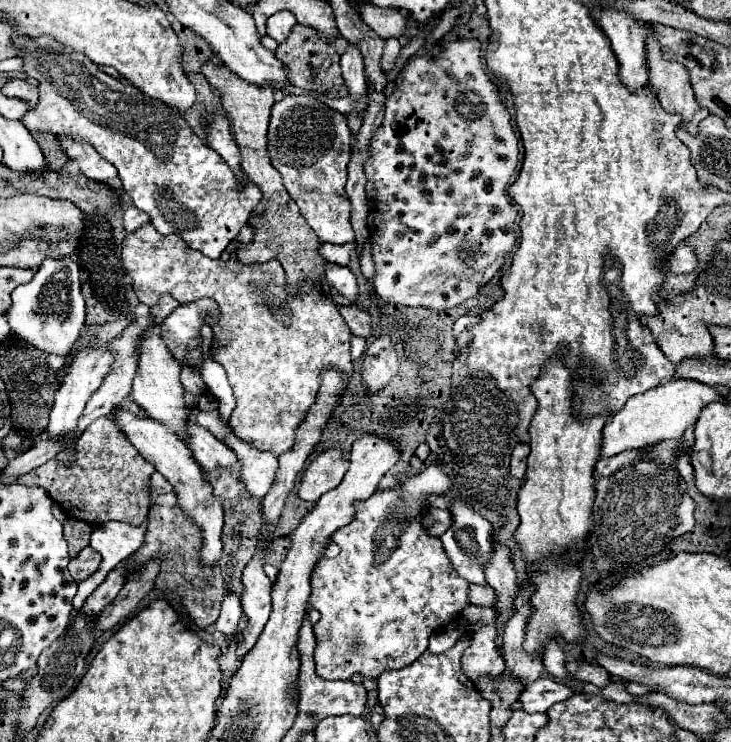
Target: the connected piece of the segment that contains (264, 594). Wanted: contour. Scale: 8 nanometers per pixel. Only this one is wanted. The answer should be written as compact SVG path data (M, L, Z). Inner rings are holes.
M261 548L253 554L253 558L247 562L241 582L243 582L243 594L241 594L241 606L243 614L247 618L247 626L243 630L243 644L237 646L237 666L241 664L241 658L253 648L259 634L263 632L269 614L271 614L271 580L263 572L263 564L267 560L267 554L261 554Z

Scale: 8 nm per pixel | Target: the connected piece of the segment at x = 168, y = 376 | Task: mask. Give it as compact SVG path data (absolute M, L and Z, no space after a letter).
M157 320L147 332L143 332L139 342L139 364L137 374L133 378L133 400L147 412L147 416L155 418L163 426L171 428L179 438L185 438L187 426L189 426L189 412L183 402L183 386L179 382L181 364L169 354L169 348L165 346L165 340L161 338L161 322Z

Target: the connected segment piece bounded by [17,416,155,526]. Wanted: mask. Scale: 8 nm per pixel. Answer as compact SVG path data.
M103 416L91 422L77 440L77 462L73 466L49 460L33 472L19 476L17 482L45 488L71 518L79 518L89 524L119 520L139 526L145 522L149 512L149 478L153 472L153 464L149 464L119 432L119 428Z

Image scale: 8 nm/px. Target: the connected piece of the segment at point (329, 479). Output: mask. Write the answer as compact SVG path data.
M337 448L323 450L303 472L299 484L299 498L317 502L325 492L339 486L347 472L347 460Z

